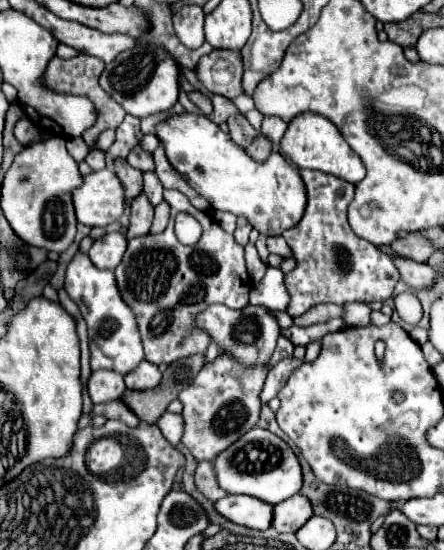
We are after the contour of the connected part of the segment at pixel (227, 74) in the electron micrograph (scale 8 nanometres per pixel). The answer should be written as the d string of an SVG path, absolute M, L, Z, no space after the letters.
M212 51L204 55L196 69L198 81L210 91L224 95L228 99L242 93L240 79L242 79L242 57L240 51Z

